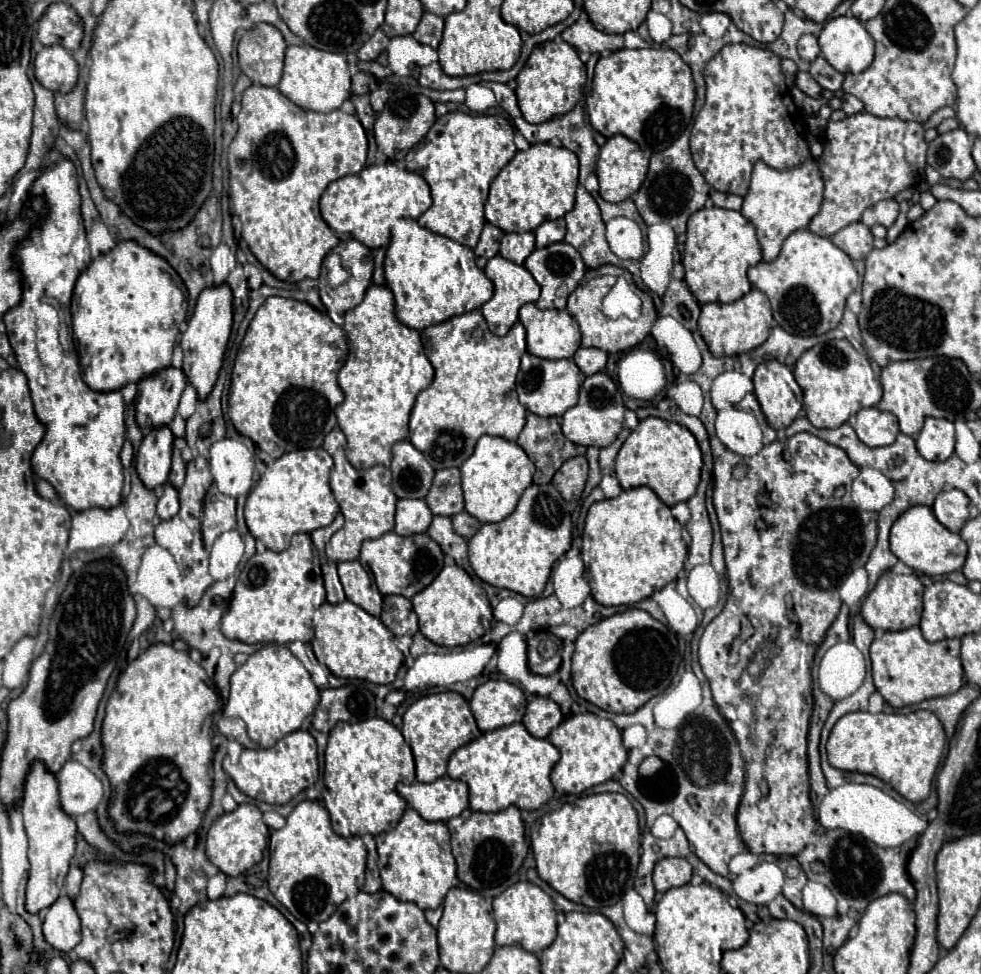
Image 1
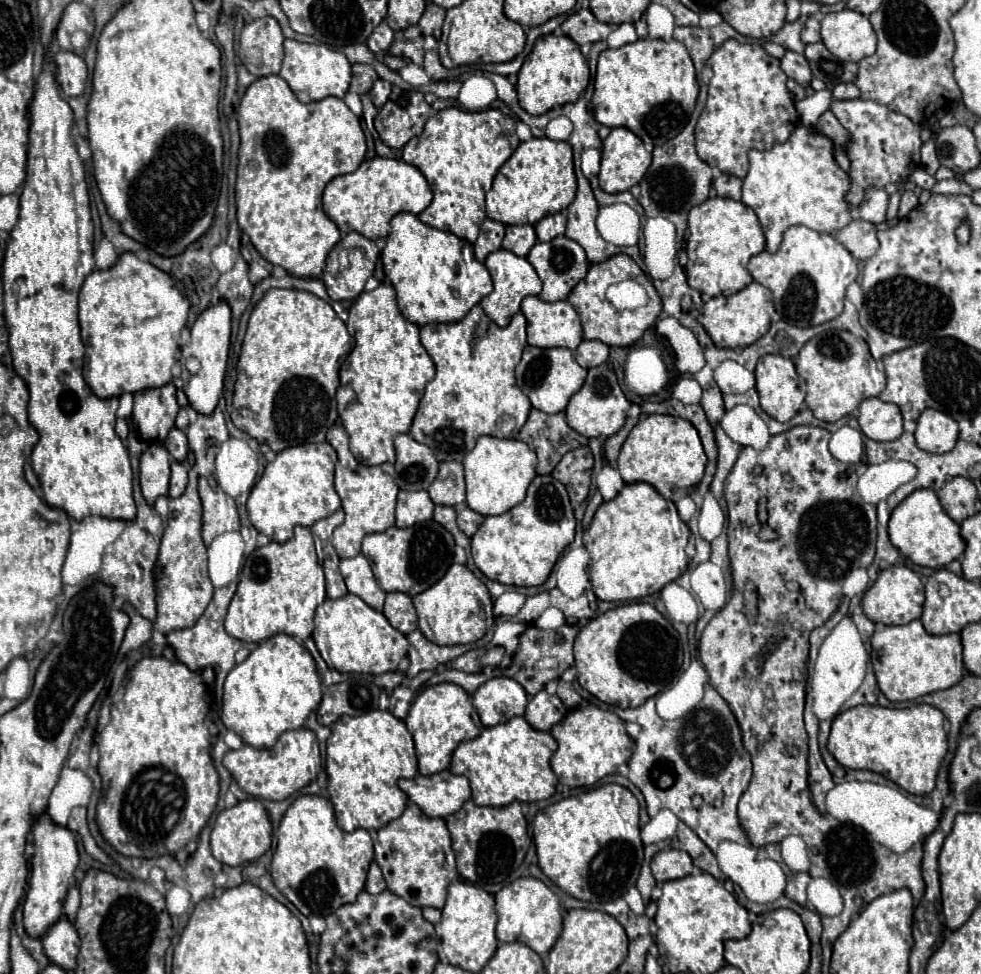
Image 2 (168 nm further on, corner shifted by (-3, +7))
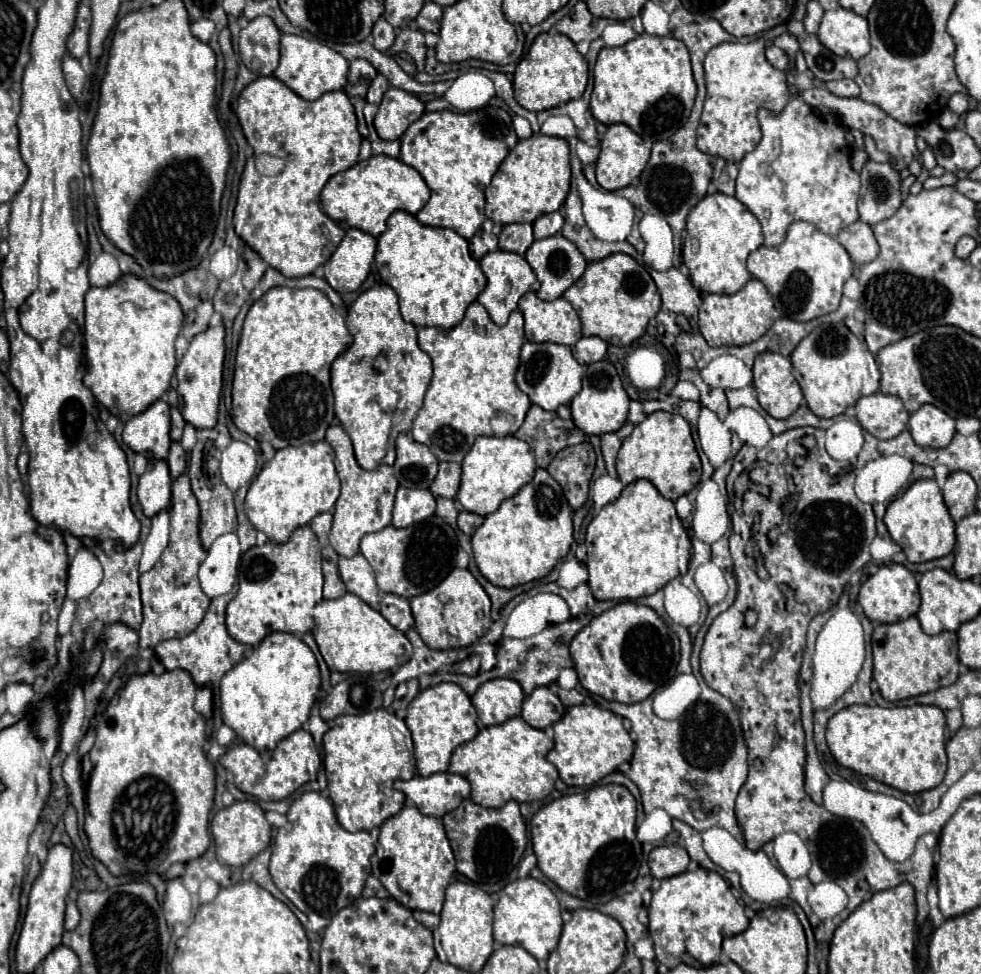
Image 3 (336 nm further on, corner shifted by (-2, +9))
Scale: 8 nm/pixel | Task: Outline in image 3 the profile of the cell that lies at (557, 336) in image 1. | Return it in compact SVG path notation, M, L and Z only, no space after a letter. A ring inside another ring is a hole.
M526 293L520 297L518 309L524 315L524 331L528 341L550 341L572 347L582 337L578 313L564 297L542 301L536 293Z

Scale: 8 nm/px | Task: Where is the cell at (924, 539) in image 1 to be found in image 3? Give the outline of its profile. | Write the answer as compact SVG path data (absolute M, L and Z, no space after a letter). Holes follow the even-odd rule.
M918 479L914 481L902 497L894 499L884 515L884 523L888 527L890 537L902 547L908 561L924 563L930 559L938 559L948 555L956 545L954 521L944 505L942 491L934 479Z

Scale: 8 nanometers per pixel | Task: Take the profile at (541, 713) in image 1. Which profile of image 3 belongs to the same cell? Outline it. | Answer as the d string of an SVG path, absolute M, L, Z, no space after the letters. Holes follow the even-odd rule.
M548 687L534 689L522 703L522 719L536 729L554 725L564 715L564 711L566 707L554 693L550 693Z

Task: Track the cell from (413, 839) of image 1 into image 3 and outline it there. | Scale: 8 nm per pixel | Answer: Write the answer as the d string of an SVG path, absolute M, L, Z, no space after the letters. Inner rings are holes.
M404 807L398 815L390 817L380 827L376 853L370 861L372 861L372 875L376 875L380 879L380 883L388 889L388 893L398 903L402 903L408 909L420 909L420 911L428 911L428 913L434 913L434 915L440 913L442 903L444 903L444 891L446 891L446 887L448 887L448 883L450 883L450 879L456 871L454 855L452 855L450 843L446 839L442 819L422 815L416 807Z

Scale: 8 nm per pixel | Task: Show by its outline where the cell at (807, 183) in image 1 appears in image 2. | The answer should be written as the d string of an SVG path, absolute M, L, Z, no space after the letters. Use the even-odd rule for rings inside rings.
M799 125L787 143L775 145L769 151L751 151L749 153L749 173L743 179L743 203L755 211L759 217L761 229L767 239L767 251L775 253L781 245L783 233L793 225L805 225L819 233L839 231L851 221L851 211L845 203L845 193L849 189L847 173L833 159L833 143L825 135L811 133L807 127Z

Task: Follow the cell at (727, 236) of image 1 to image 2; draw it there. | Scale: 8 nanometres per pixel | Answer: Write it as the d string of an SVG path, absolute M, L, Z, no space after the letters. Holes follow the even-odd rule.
M713 197L689 211L689 263L685 265L685 273L693 289L711 297L741 291L753 281L751 273L747 271L747 261L761 251L765 251L765 237L757 215L741 201Z

